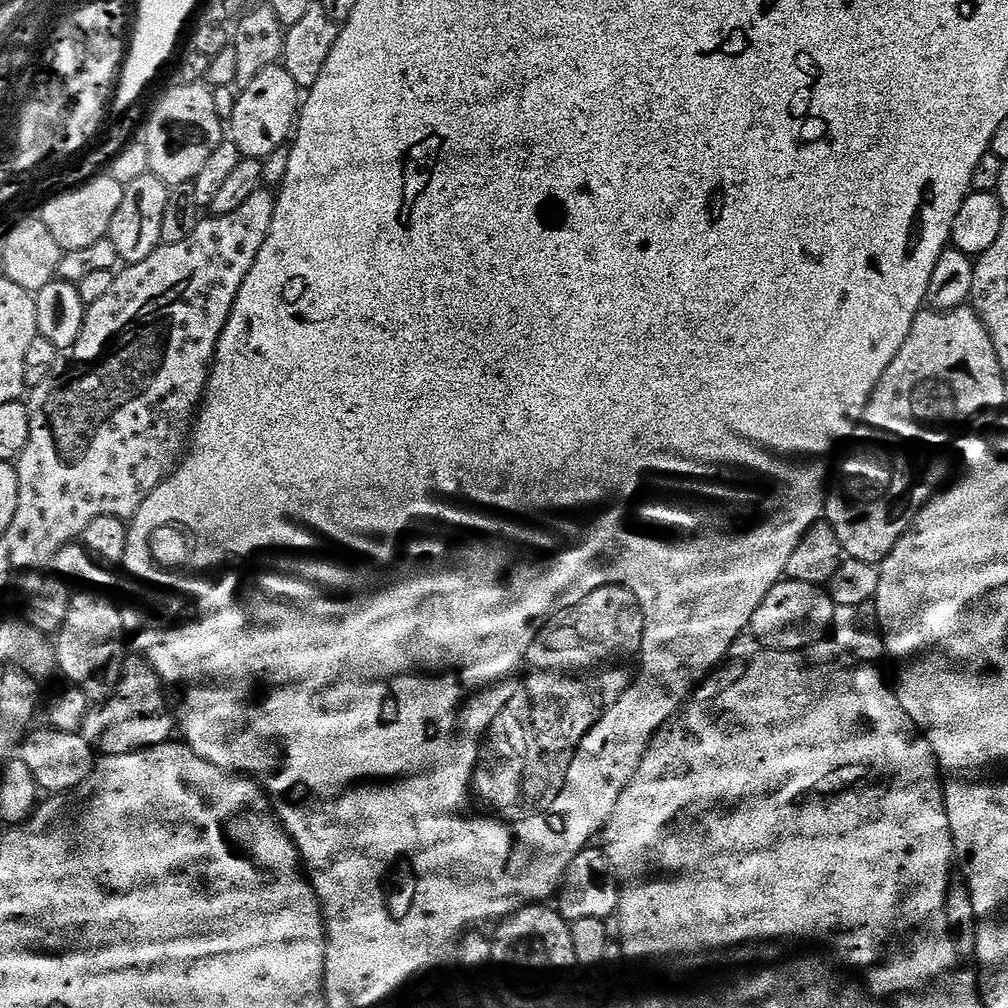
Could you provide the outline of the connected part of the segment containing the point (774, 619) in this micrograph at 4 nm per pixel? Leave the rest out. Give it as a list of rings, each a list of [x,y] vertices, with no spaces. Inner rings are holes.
[[[785,578],[769,590],[766,598],[762,598],[762,606],[754,610],[750,636],[765,649],[810,648],[817,640],[823,640],[829,635],[835,609],[836,605],[832,603],[823,587]]]

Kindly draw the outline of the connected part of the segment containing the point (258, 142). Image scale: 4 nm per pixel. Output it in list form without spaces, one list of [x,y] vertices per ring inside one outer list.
[[[274,63],[259,72],[239,91],[240,97],[232,108],[232,121],[226,124],[231,143],[235,144],[244,158],[265,158],[271,152],[279,151],[293,135],[302,103],[302,92],[296,87],[294,78],[290,78],[290,74],[279,63]]]

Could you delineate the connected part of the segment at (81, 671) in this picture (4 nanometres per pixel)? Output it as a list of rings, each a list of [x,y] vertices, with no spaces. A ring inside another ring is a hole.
[[[80,590],[80,593],[73,595],[68,601],[65,621],[62,622],[59,632],[54,636],[54,647],[56,649],[56,666],[59,675],[65,676],[67,683],[74,688],[80,688],[87,694],[89,701],[99,702],[108,699],[112,691],[120,681],[120,667],[124,664],[126,649],[124,649],[124,619],[117,605],[110,601],[96,590]]]

